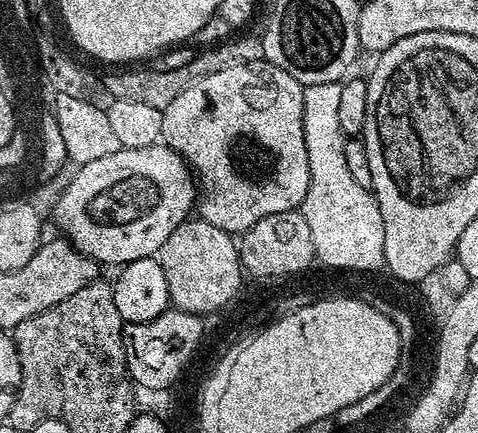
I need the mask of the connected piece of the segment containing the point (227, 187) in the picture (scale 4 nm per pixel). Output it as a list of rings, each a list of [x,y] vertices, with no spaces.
[[[263,59],[243,66],[227,66],[219,74],[207,74],[207,78],[187,86],[171,106],[163,109],[161,140],[184,156],[199,177],[203,189],[200,219],[224,232],[244,234],[259,218],[267,218],[267,214],[300,209],[311,178],[304,146],[304,96],[304,87],[287,70]]]

